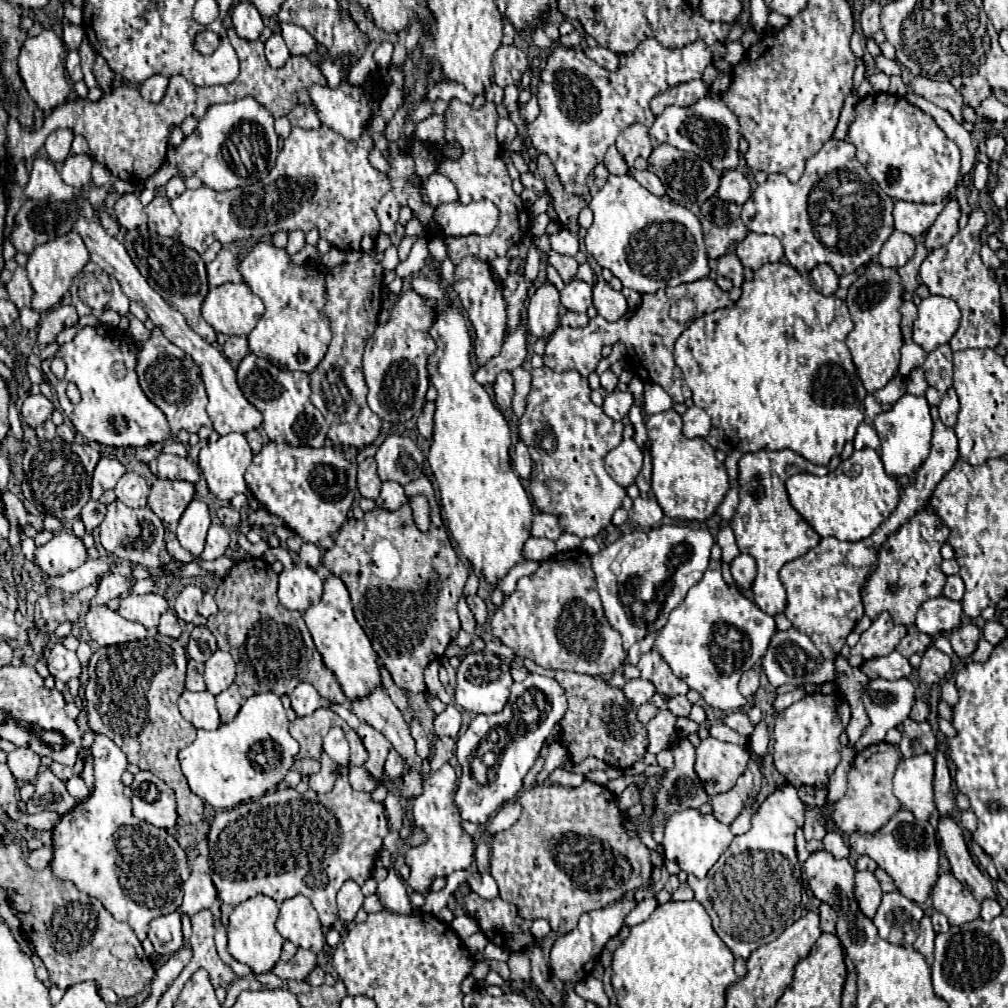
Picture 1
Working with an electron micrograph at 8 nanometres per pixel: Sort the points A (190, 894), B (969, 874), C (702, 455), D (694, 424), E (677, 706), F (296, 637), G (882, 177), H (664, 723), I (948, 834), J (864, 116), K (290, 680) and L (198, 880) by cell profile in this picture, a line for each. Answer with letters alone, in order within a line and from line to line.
A L
B I
C
D
E
F K
G J
H

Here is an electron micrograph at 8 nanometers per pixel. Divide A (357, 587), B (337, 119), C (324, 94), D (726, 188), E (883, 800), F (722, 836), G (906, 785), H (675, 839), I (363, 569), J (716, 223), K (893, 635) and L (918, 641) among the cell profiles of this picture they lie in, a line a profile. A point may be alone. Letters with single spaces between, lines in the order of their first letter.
A I
B C
D
E
F H
G
J
K
L

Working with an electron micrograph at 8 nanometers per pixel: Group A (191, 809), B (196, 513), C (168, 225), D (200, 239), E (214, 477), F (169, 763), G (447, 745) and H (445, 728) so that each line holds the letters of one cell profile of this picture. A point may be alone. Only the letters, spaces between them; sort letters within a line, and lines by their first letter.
A F
B
C
D
E
G
H

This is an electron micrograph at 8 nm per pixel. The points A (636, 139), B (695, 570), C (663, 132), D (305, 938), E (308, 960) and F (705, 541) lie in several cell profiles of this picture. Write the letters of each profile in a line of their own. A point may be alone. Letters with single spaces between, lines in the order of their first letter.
A
B F
C
D
E

